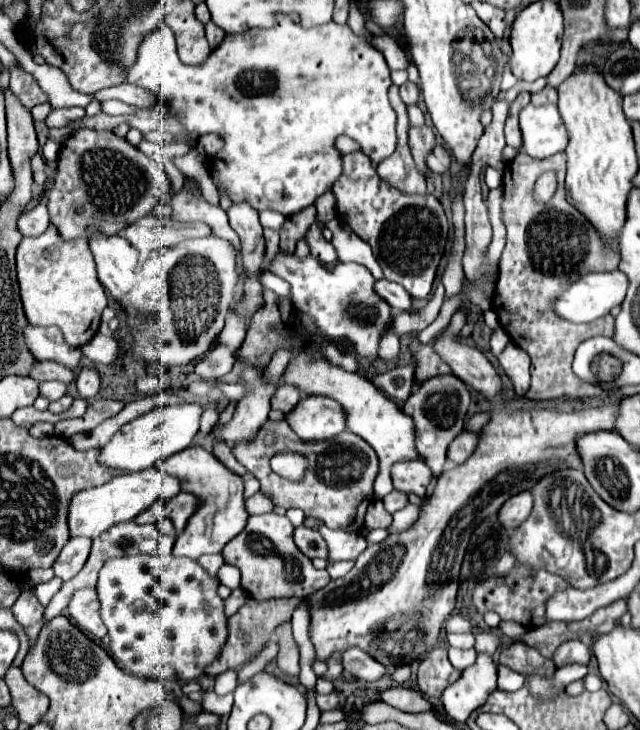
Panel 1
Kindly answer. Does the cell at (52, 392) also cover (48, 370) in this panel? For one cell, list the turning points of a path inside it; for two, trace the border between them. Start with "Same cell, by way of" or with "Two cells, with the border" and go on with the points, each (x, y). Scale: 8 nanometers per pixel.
Two cells, with the border (39, 383), (57, 380), (67, 385)

